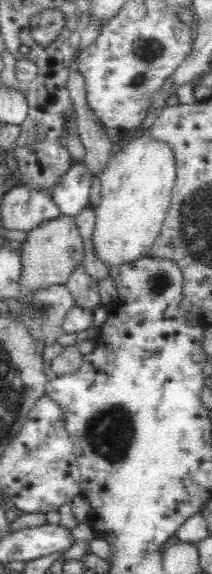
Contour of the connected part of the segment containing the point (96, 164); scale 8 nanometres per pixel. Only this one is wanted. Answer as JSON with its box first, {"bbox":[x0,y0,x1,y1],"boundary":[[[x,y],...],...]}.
{"bbox":[67,70,112,175],"boundary":[[[75,70],[69,75],[67,88],[72,104],[79,136],[85,147],[84,164],[90,168],[92,175],[100,173],[111,158],[112,141],[103,135],[101,123],[97,123],[95,113],[86,103],[85,77]]]}

